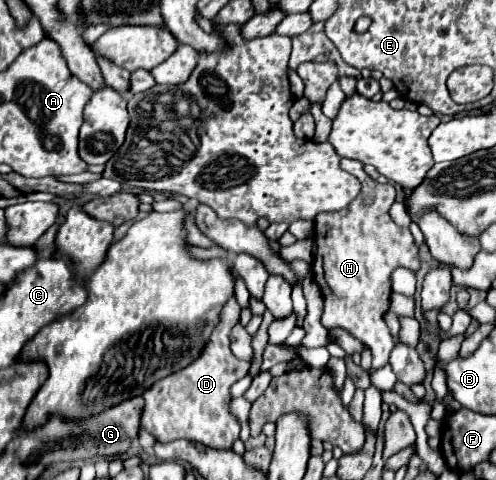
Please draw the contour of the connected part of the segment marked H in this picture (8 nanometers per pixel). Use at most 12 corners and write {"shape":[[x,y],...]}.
{"shape":[[342,159],[362,189],[314,221],[324,327],[388,365],[392,271],[420,269],[388,215],[396,189]]}

